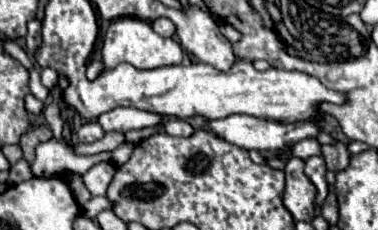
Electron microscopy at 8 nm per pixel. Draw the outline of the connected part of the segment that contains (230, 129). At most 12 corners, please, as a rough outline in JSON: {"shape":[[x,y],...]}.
{"shape":[[247,114],[207,120],[245,150],[285,150],[313,138],[317,122],[277,124]]}

